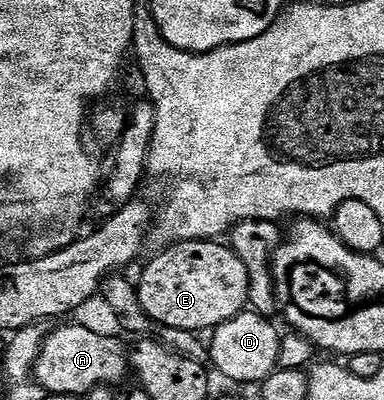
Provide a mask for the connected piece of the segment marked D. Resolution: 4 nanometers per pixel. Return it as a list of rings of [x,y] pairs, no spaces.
[[[244,310],[232,320],[226,320],[210,333],[211,360],[215,363],[214,371],[227,380],[236,380],[239,384],[254,384],[267,379],[279,368],[279,338],[280,329],[271,325],[272,321],[266,316],[259,315],[254,310]]]

